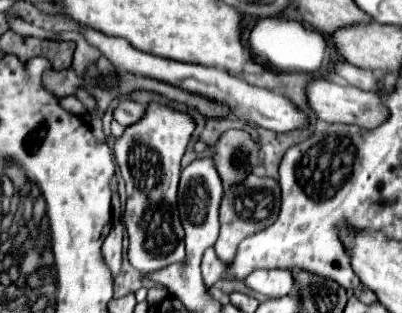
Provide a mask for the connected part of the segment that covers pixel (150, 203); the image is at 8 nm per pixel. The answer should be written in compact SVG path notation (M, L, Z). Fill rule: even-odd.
M150 102L144 116L136 122L124 128L124 134L114 138L114 158L120 168L120 174L126 182L126 208L124 208L124 224L130 238L130 250L128 258L134 268L140 272L156 272L160 268L166 268L170 264L184 262L184 230L180 224L178 208L176 208L176 190L178 190L178 178L180 178L180 160L186 152L186 146L192 138L192 132L196 128L196 122L190 114L178 112L174 108L168 108L158 102Z

